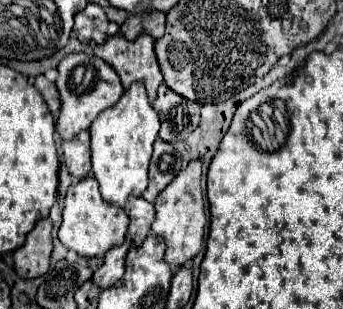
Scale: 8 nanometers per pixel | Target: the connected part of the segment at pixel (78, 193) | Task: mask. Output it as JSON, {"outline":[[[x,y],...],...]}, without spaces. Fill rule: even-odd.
{"outline":[[[88,176],[82,182],[76,182],[68,188],[58,238],[68,250],[74,250],[78,256],[94,258],[94,256],[104,256],[114,246],[120,246],[126,238],[128,224],[130,224],[128,214],[118,206],[106,204],[100,196],[96,178]]]}

